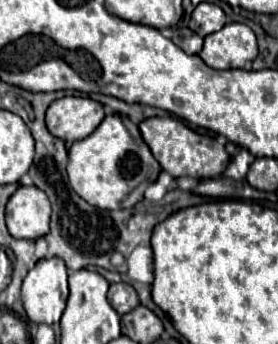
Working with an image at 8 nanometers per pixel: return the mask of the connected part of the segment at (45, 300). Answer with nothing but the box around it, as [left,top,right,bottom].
[22,257,68,323]

